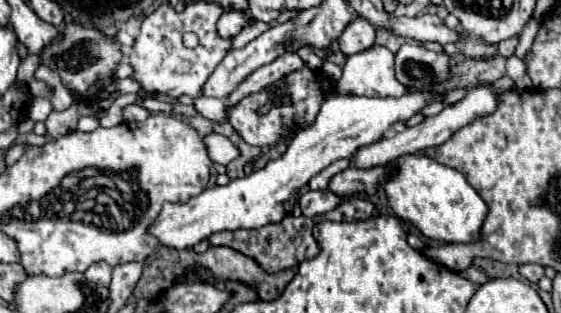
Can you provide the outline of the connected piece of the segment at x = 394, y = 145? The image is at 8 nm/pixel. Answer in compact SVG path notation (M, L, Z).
M473 87L461 101L457 101L455 105L443 109L439 115L427 117L423 123L419 123L419 125L411 127L411 129L405 129L403 133L395 133L391 137L379 139L377 143L371 143L367 147L359 147L359 151L353 157L353 167L371 169L371 167L377 167L377 165L387 165L387 163L391 163L397 157L411 155L411 153L421 153L421 151L425 151L429 147L437 147L437 145L445 143L457 129L461 129L467 123L471 123L475 117L493 113L495 107L497 107L497 95L493 93L491 87Z

